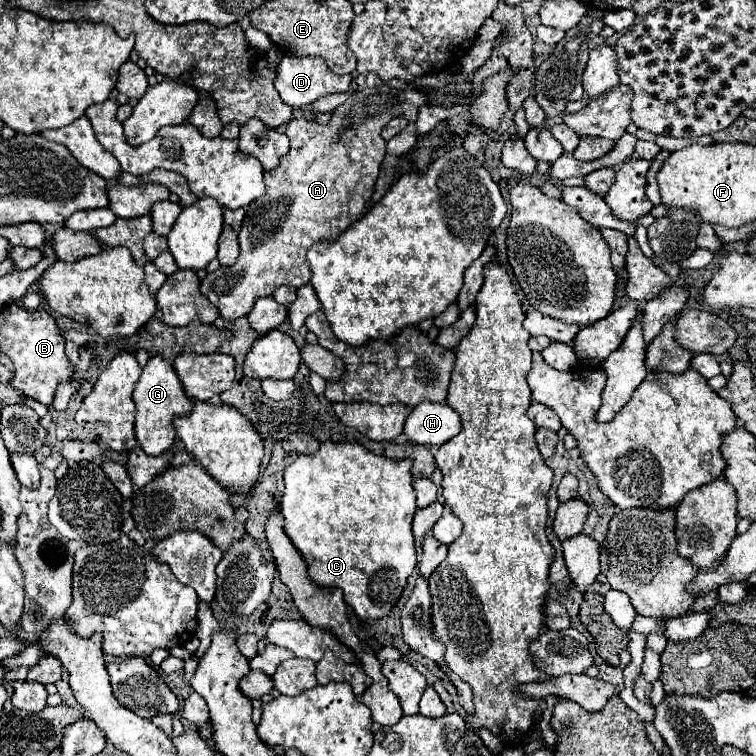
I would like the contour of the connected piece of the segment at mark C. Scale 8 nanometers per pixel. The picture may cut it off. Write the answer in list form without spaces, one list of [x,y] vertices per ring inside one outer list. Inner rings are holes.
[[[321,443],[315,455],[299,455],[291,467],[285,469],[285,493],[281,501],[285,531],[293,545],[299,547],[315,583],[339,587],[361,621],[385,617],[401,597],[403,587],[413,573],[415,543],[411,521],[417,505],[411,487],[411,467],[411,459],[375,455],[357,443]]]

